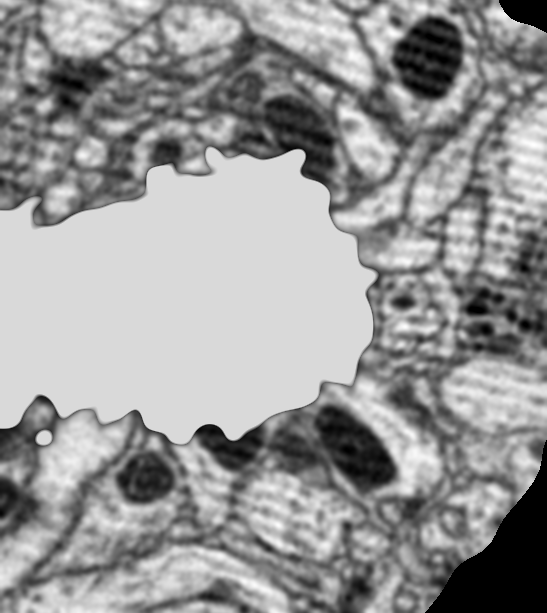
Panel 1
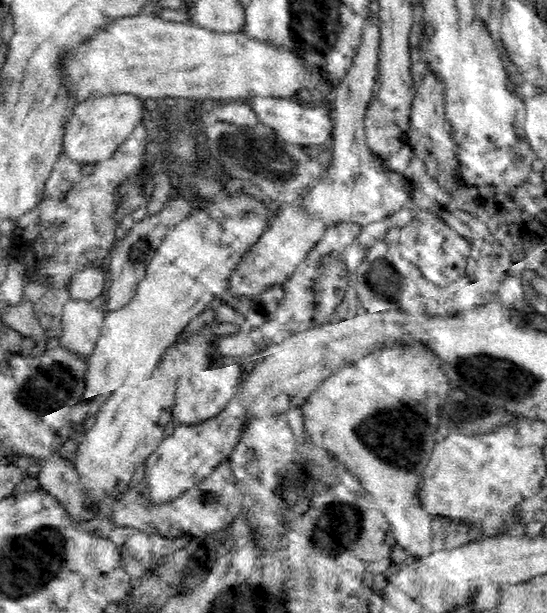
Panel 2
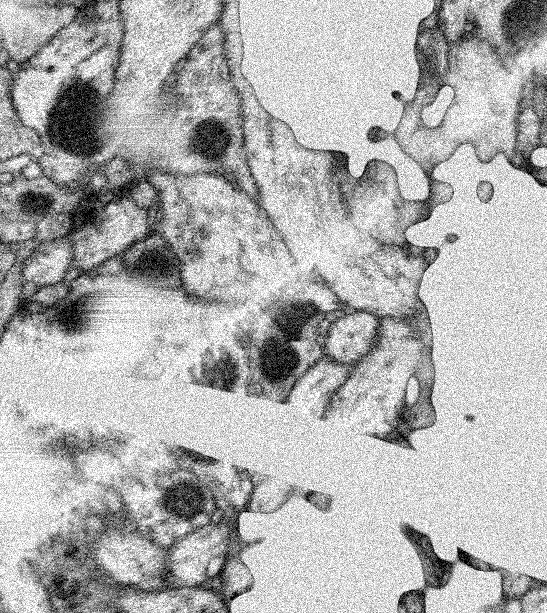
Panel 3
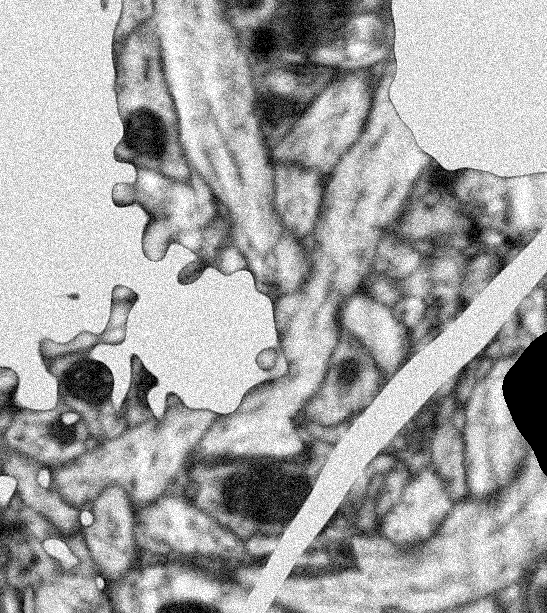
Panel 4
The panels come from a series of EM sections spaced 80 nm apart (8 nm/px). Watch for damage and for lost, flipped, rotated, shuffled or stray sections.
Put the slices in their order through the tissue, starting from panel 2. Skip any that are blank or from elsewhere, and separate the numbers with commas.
2, 1, 4, 3

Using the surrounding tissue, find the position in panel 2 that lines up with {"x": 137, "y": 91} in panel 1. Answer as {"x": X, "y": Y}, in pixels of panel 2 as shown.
{"x": 88, "y": 210}

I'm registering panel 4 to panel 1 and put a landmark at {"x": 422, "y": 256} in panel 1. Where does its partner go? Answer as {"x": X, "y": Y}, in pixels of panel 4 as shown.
{"x": 78, "y": 476}

